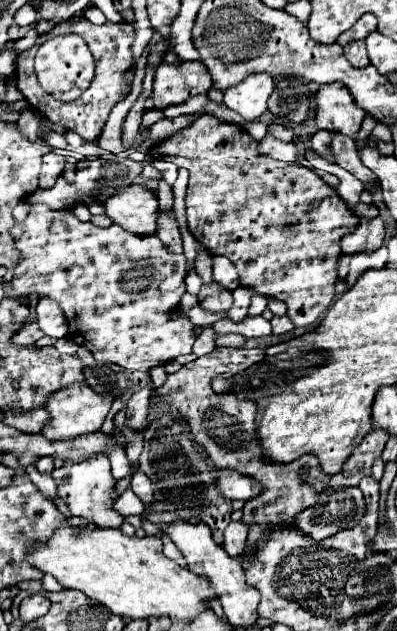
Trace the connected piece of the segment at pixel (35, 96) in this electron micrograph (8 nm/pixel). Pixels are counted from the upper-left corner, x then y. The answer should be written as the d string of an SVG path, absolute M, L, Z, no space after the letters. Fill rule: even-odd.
M72 16L70 20L60 22L54 30L58 30L58 28L62 28L64 32L76 32L76 34L88 38L88 48L92 50L96 67L90 88L84 92L84 98L66 104L66 102L58 102L58 100L42 94L38 80L36 80L36 74L34 74L36 43L30 50L22 52L16 60L16 86L24 94L24 98L34 106L34 110L40 110L50 122L56 122L56 124L64 126L66 130L80 134L84 140L96 140L106 118L108 118L108 114L110 114L110 110L112 110L112 106L128 94L128 84L122 82L122 76L132 68L131 46L134 39L134 28L128 23L113 24L106 22L103 25L95 25L84 16Z

